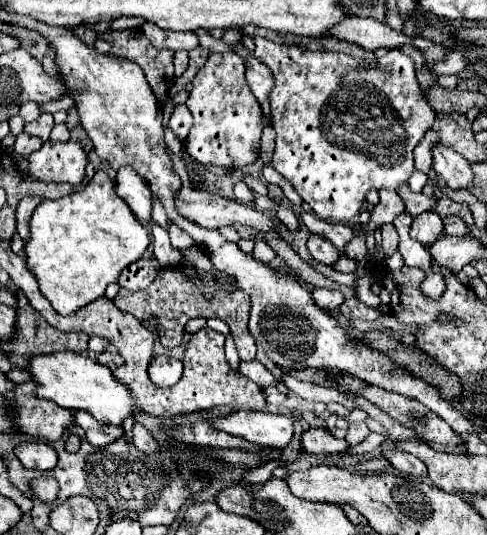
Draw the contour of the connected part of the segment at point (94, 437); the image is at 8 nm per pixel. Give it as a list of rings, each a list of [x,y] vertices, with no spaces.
[[[74,411],[72,415],[74,415],[76,425],[80,425],[86,431],[86,439],[94,447],[104,447],[106,443],[112,443],[112,441],[116,441],[122,435],[122,427],[118,427],[118,425],[104,425],[104,423],[96,421],[90,413]]]

